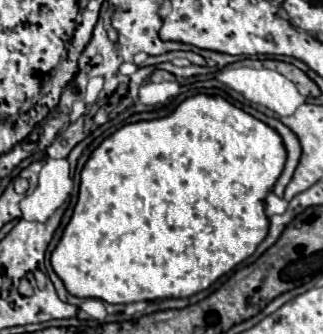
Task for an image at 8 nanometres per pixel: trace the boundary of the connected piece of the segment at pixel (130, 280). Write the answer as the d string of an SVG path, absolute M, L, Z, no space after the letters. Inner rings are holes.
M193 95L185 99L171 115L163 119L153 121L139 121L121 127L113 135L109 135L89 157L81 171L81 189L79 189L79 201L75 205L73 217L51 253L51 267L59 275L59 279L65 283L67 291L81 299L101 299L113 305L125 305L135 301L155 301L163 297L191 297L203 289L207 289L211 283L215 283L219 277L229 273L235 265L239 265L243 259L255 253L259 243L267 237L269 219L265 215L265 197L271 193L275 181L279 179L279 173L283 171L283 165L287 161L287 151L283 149L283 139L275 129L265 125L263 121L255 119L253 115L245 113L243 109L231 105L223 97L211 97L211 95Z

